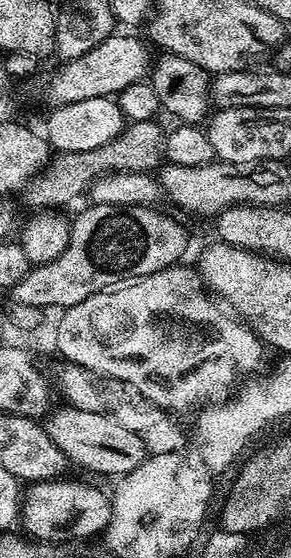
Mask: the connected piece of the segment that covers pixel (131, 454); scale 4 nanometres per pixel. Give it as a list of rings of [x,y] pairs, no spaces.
[[[59,405],[46,416],[45,428],[57,449],[67,458],[68,464],[96,471],[99,475],[122,477],[133,469],[142,467],[149,455],[149,448],[141,435],[130,432],[119,420],[105,413],[89,413],[70,405]]]

